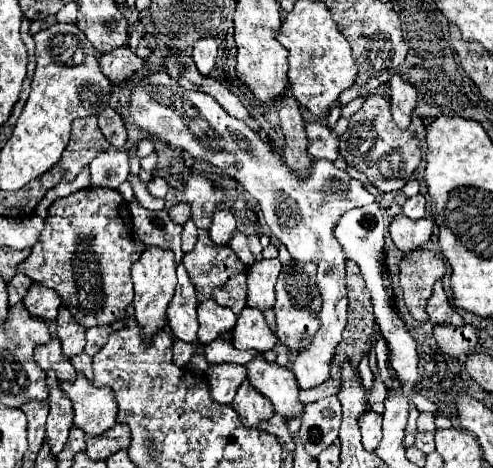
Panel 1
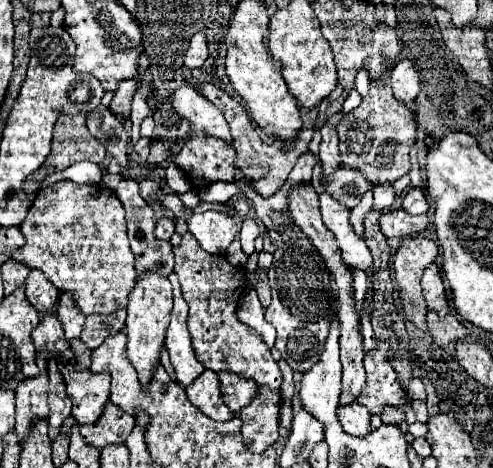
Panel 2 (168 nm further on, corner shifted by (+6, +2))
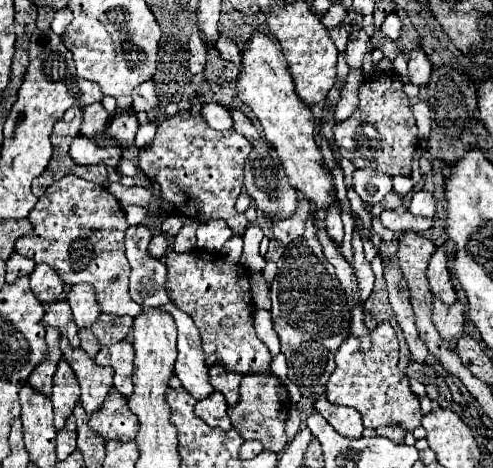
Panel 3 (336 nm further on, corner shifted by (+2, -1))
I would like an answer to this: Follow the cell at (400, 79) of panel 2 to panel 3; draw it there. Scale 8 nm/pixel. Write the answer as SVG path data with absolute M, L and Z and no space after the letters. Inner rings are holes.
M412 49L412 55L408 59L408 79L412 85L422 87L430 81L430 73L432 73L432 63L426 57L426 53L422 49Z

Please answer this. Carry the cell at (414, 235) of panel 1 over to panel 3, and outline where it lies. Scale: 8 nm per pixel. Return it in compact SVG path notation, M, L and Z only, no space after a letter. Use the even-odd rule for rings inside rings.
M382 211L380 215L382 225L398 235L414 231L414 233L424 233L426 229L432 227L432 219L428 217L418 217L412 215L410 211Z

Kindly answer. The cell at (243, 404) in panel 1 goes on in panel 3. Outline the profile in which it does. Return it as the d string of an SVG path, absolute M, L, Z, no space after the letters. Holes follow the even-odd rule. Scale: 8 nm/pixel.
M212 365L210 367L210 383L216 391L220 391L226 397L226 403L234 407L240 399L240 383L242 383L240 373L230 373L222 365Z

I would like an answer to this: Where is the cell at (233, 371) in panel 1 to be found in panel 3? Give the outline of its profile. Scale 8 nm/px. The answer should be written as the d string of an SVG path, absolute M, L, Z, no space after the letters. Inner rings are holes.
M218 391L210 393L206 399L200 399L200 401L196 403L194 411L196 411L196 415L198 415L202 421L206 421L210 427L220 427L220 429L224 429L224 431L232 429L230 417L228 417L228 405L226 405L224 397L222 397Z

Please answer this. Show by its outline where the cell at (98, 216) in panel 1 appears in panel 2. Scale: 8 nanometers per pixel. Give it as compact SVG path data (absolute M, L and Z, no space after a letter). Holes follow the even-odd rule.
M70 180L50 184L36 194L26 220L20 224L20 230L26 238L26 244L20 250L14 250L12 258L32 270L42 270L58 290L72 292L82 314L110 314L126 308L128 294L132 292L132 286L136 286L136 270L126 236L124 208L110 188L106 188L104 184L74 184Z

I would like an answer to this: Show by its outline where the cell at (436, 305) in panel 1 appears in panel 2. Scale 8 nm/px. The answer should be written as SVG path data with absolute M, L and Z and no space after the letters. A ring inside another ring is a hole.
M436 264L428 266L428 270L424 270L422 288L424 288L424 298L428 302L428 308L436 310L438 316L444 318L448 314L448 302L446 302L446 290L442 284L442 276L440 276Z

